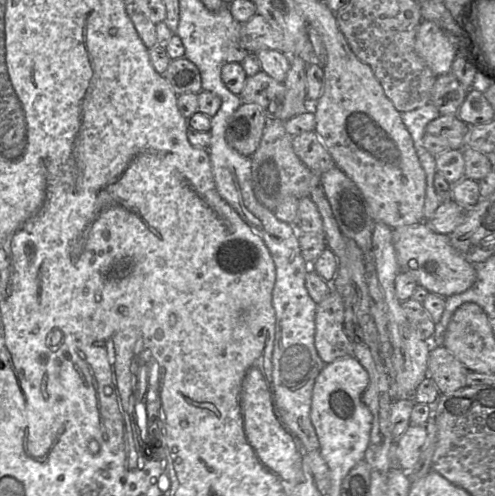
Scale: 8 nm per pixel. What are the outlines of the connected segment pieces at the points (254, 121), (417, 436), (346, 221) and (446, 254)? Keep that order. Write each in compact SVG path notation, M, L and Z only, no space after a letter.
M242 102L227 123L227 144L246 157L252 157L262 139L266 115L256 103Z
M409 425L396 440L396 463L403 471L409 471L418 462L426 441L425 426Z
M337 166L332 169L320 174L320 187L322 188L333 213L333 216L337 222L338 228L341 234L346 239L352 239L362 250L364 254L364 265L365 265L365 254L371 253L372 250L372 232L375 224L375 220L371 215L371 210L364 199L361 191L357 185Z
M425 222L393 229L392 240L400 272L411 275L429 292L448 297L462 293L474 284L475 266L451 246L448 235L432 231Z

